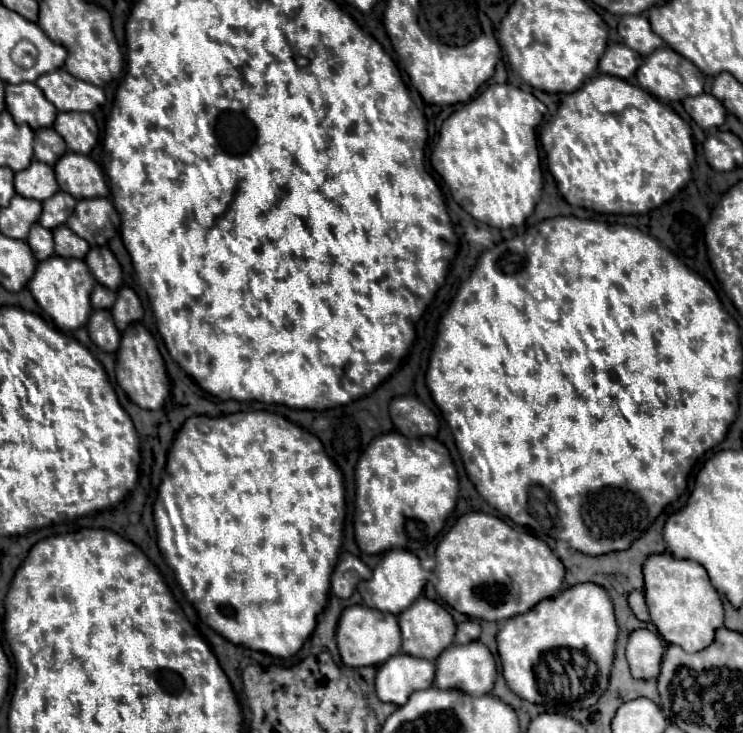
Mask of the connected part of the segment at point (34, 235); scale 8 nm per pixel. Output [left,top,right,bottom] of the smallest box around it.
[27,223,53,261]

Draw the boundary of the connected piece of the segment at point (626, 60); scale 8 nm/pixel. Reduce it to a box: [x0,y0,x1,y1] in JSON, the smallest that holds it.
[599,43,641,79]

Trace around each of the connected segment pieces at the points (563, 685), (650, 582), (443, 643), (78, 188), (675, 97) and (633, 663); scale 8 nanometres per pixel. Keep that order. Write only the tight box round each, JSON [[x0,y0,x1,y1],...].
[[497,583,617,711],[643,553,723,653],[399,597,455,661],[55,153,107,199],[637,47,705,101],[627,629,665,679]]

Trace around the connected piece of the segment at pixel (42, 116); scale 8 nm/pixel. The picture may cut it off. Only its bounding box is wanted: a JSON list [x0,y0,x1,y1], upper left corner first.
[5,83,57,129]

